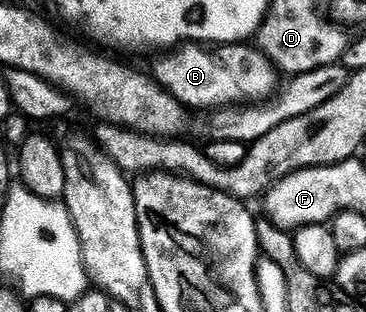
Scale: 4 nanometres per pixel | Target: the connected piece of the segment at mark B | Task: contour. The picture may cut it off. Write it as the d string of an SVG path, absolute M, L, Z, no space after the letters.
M185 44L172 52L166 53L153 66L152 77L166 92L173 94L187 108L208 111L210 108L235 106L250 100L265 100L278 89L278 71L272 62L256 48L245 44L221 44L216 48L206 48L201 44Z

